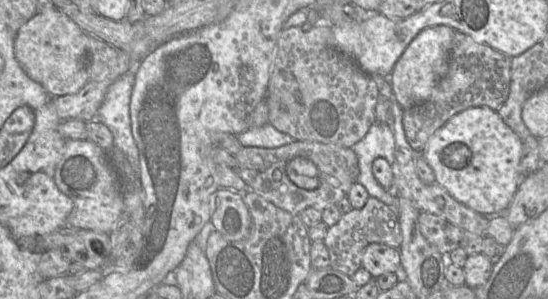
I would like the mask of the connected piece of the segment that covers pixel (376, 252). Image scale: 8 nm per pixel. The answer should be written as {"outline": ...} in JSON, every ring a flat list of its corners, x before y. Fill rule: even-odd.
{"outline":[[371,243,362,256,362,267,365,268,373,278,387,273,400,273,401,257,399,249,391,246]]}

